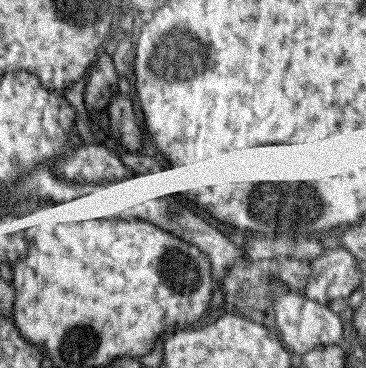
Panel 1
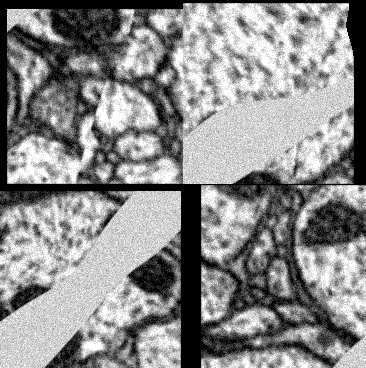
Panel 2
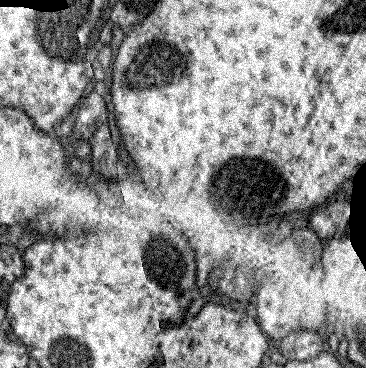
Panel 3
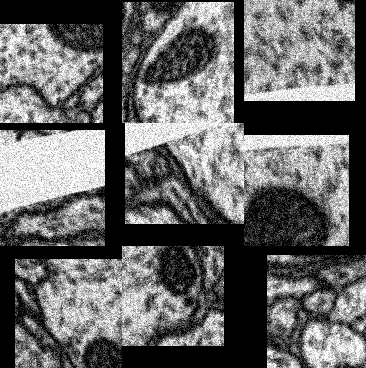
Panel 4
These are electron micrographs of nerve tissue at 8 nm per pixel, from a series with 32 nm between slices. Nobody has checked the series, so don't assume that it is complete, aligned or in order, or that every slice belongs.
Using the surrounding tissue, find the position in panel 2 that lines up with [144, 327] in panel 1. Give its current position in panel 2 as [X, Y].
[118, 323]

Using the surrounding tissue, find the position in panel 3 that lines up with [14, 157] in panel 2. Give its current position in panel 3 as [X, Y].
[193, 333]

